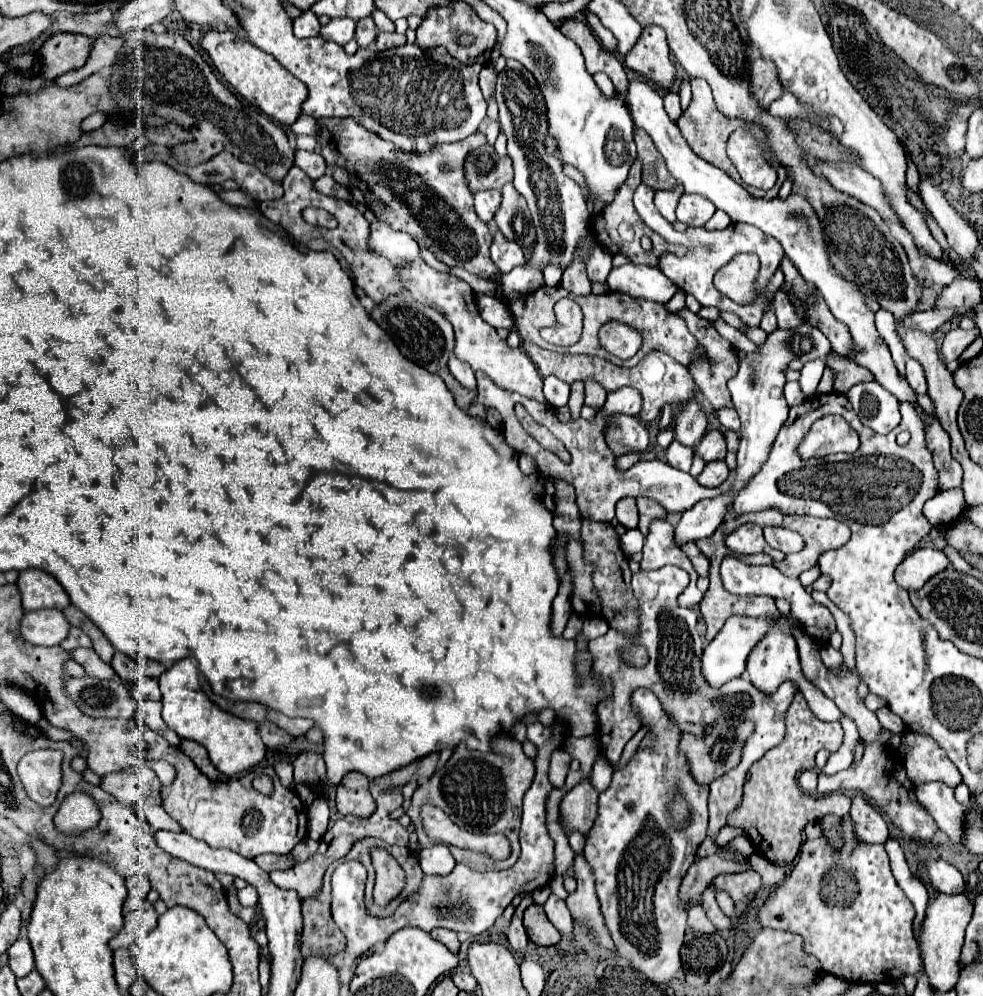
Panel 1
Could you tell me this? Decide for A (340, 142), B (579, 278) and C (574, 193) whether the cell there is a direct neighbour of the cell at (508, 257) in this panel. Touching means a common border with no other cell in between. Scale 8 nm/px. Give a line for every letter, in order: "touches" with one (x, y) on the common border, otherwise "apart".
A: touches (489, 251)
B: apart
C: touches (517, 265)

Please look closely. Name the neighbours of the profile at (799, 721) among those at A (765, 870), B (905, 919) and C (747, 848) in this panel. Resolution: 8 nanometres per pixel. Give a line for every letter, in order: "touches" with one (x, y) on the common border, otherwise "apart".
A: touches (763, 856)
B: touches (798, 855)
C: touches (750, 842)

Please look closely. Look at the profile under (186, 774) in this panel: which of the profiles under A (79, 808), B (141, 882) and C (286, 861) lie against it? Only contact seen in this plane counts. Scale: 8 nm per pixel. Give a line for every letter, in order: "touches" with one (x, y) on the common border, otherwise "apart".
A: apart
B: apart
C: touches (272, 853)

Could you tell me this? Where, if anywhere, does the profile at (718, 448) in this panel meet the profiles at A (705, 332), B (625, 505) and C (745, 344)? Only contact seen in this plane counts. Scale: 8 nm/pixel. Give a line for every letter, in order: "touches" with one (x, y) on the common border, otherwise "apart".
A: apart
B: apart
C: apart

